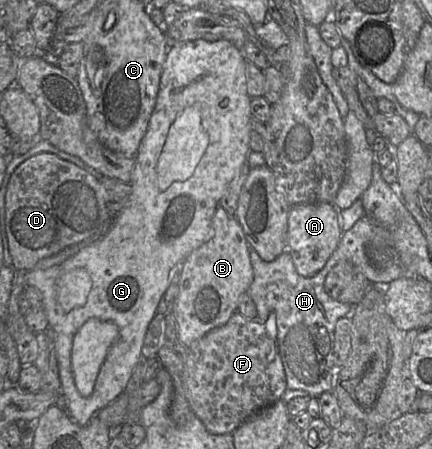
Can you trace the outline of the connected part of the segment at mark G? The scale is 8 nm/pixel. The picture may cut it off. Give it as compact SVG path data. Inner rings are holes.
M198 39L195 41L179 42L174 46L170 47L167 51L166 59L162 68L156 104L150 117L145 136L143 137L138 152L135 156L135 165L133 168L131 181L129 182L132 187L132 192L128 202L123 207L123 209L118 214L116 214L109 230L99 241L89 247L80 250L78 253L63 262L61 265L53 266L45 270L33 268L33 270L30 270L25 274L25 288L26 285L32 285L38 288L43 295L43 310L47 315L49 328L52 328L56 333L56 353L59 368L59 377L61 382L61 393L66 399L66 410L68 414L77 424L81 426L87 425L91 418L95 416L95 414L99 410L114 401L120 394L125 391L127 384L131 379L132 372L139 358L142 356L142 347L144 344L147 329L151 320L157 313L157 306L159 304L159 301L165 295L165 292L169 286L169 282L171 281L171 276L190 253L192 253L206 241L211 239L213 229L213 217L216 209L220 206L220 201L226 193L230 183L239 173L241 167L247 160L247 156L251 151L249 123L252 115L250 109L251 97L247 92L245 61L246 60L242 51L236 48L230 41L224 39L213 42ZM190 106L194 106L200 111L203 131L208 138L208 147L200 162L198 163L193 175L189 179L183 182L174 182L165 191L160 191L158 188L158 180L156 176L158 156L166 142L170 126L175 121L178 114L181 113L186 107ZM76 268L83 268L88 271L92 279L92 287L84 306L74 309L72 311L64 311L58 304L58 278L61 274Z

